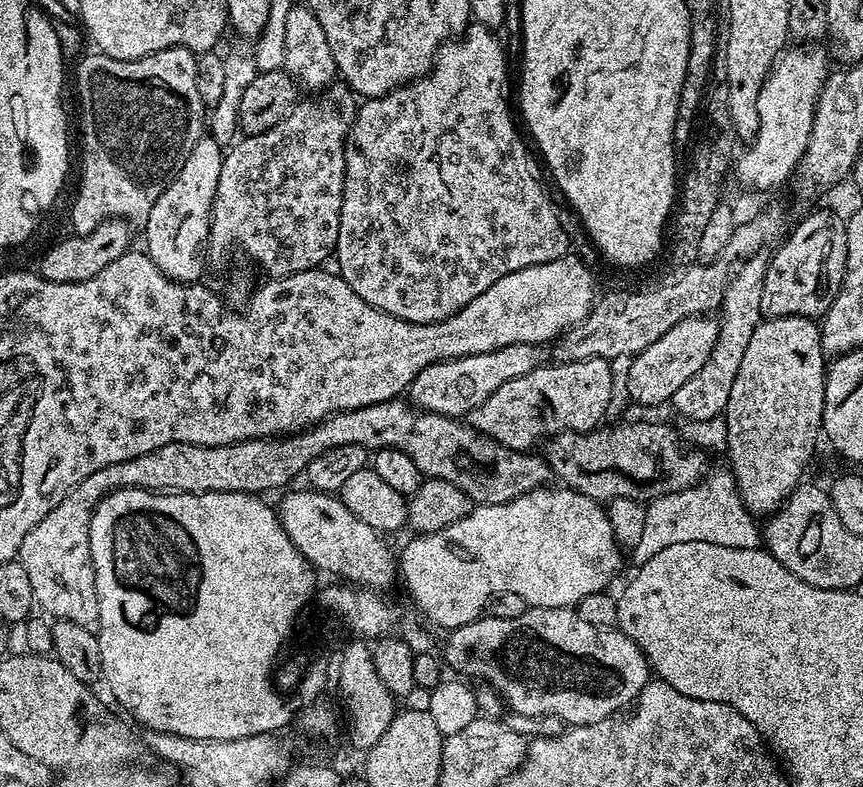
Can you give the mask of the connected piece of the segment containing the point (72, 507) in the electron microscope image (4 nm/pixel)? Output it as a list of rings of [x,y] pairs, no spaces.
[[[397,398],[387,400],[386,402],[378,402],[370,406],[362,406],[355,408],[349,412],[335,412],[332,416],[327,416],[324,420],[319,420],[312,427],[304,429],[303,432],[294,432],[290,436],[281,436],[279,438],[269,438],[266,440],[243,440],[237,444],[223,444],[222,446],[202,446],[201,444],[167,444],[153,452],[142,454],[138,458],[130,458],[126,462],[114,462],[114,466],[102,466],[102,470],[94,470],[94,474],[90,474],[90,478],[82,478],[82,482],[78,482],[78,486],[74,486],[74,490],[70,490],[70,494],[66,494],[66,498],[62,502],[58,502],[58,506],[54,506],[54,510],[50,510],[50,514],[46,514],[46,518],[42,518],[42,522],[38,522],[38,526],[34,526],[34,530],[30,530],[30,534],[26,534],[26,538],[22,538],[22,546],[20,547],[19,561],[22,566],[26,566],[26,574],[30,577],[30,584],[34,586],[34,598],[37,605],[42,609],[45,608],[49,612],[49,617],[56,620],[69,620],[70,622],[78,622],[78,626],[86,626],[93,630],[99,629],[100,626],[100,603],[98,602],[98,586],[96,585],[96,575],[94,574],[94,566],[92,565],[92,555],[90,554],[90,518],[92,512],[96,508],[98,502],[102,502],[104,496],[108,496],[112,492],[116,492],[119,488],[146,488],[150,492],[158,492],[161,494],[175,494],[178,492],[250,492],[253,494],[268,494],[271,488],[280,488],[284,490],[289,487],[288,484],[296,475],[307,473],[310,462],[314,462],[314,458],[318,458],[318,454],[326,454],[326,450],[332,450],[334,446],[362,446],[369,450],[377,448],[397,448],[406,454],[406,458],[410,458],[410,462],[414,462],[414,466],[418,466],[418,470],[422,470],[425,478],[441,480],[442,482],[451,482],[452,485],[458,486],[458,490],[465,492],[473,505],[481,504],[505,504],[514,498],[518,498],[522,494],[532,492],[536,488],[543,488],[553,479],[552,467],[549,466],[547,460],[540,454],[527,454],[525,452],[514,452],[511,448],[503,448],[496,440],[491,440],[488,436],[484,436],[477,428],[465,422],[460,418],[450,416],[439,416],[433,412],[422,412],[419,408],[411,403],[405,402],[403,399]]]

